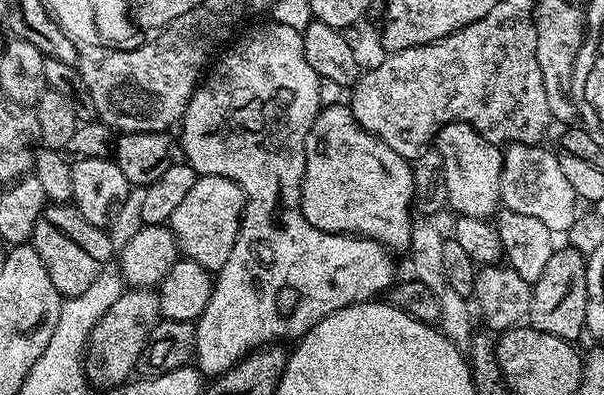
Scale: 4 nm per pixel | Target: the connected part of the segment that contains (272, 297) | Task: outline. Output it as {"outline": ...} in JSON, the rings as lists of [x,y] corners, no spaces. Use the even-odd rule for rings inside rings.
{"outline":[[[271,20],[265,22],[265,26],[254,27],[245,38],[237,37],[215,59],[214,65],[207,71],[206,77],[190,96],[188,107],[182,119],[182,125],[179,127],[179,130],[181,129],[180,146],[184,149],[185,156],[188,157],[185,158],[187,165],[196,169],[197,175],[217,174],[223,178],[234,180],[240,185],[240,190],[243,192],[245,200],[244,217],[240,219],[238,240],[234,244],[234,249],[231,250],[226,264],[222,264],[222,268],[215,275],[210,304],[206,304],[206,312],[202,312],[202,316],[197,318],[194,323],[196,327],[194,362],[200,373],[205,376],[225,374],[233,366],[238,365],[251,351],[284,340],[280,338],[292,338],[291,340],[303,338],[306,331],[314,328],[314,324],[318,324],[318,320],[322,320],[342,308],[353,306],[356,302],[367,302],[383,295],[398,278],[396,266],[392,263],[393,255],[385,247],[381,246],[380,243],[372,238],[357,238],[351,234],[327,234],[311,226],[306,220],[306,216],[302,216],[300,211],[300,185],[304,179],[304,165],[306,164],[306,152],[304,149],[306,148],[306,136],[314,124],[318,111],[321,109],[320,78],[314,72],[314,68],[310,68],[310,64],[306,60],[303,33],[290,28],[287,24],[278,24]]]}

